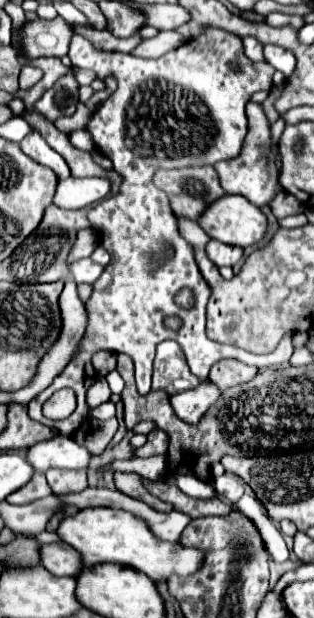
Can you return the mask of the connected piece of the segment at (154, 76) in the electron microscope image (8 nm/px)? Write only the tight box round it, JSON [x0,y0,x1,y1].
[30,30,292,436]

